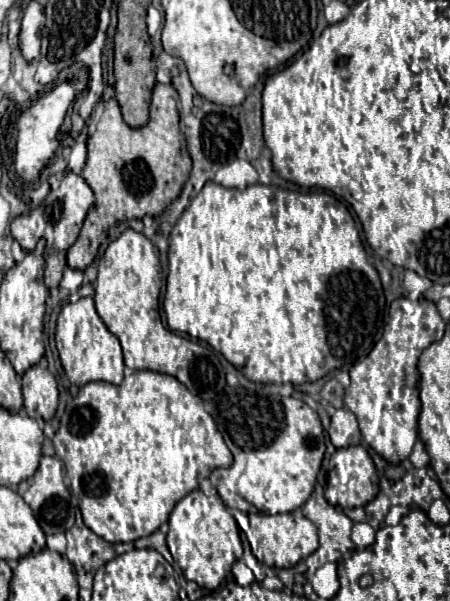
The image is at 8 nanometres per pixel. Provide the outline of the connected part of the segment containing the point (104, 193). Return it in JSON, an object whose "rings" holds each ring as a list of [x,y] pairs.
{"rings":[[[157,82],[152,91],[148,124],[142,128],[130,128],[122,120],[120,106],[114,98],[104,102],[96,132],[90,136],[88,160],[82,172],[82,178],[94,192],[95,205],[88,211],[78,240],[68,250],[70,268],[88,268],[98,253],[99,235],[117,222],[160,215],[174,198],[180,196],[182,186],[190,176],[192,161],[186,152],[184,134],[178,128],[176,96],[178,92],[172,84]]]}

